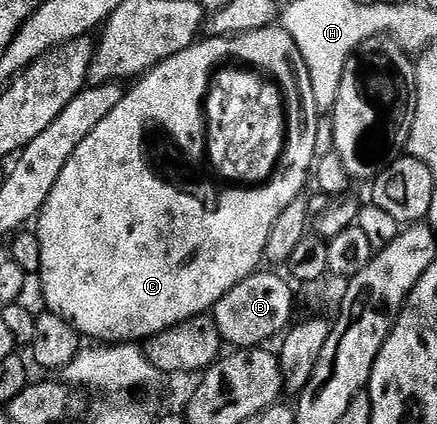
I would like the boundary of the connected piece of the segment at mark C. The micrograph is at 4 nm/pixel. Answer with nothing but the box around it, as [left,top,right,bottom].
[37,27,309,343]

